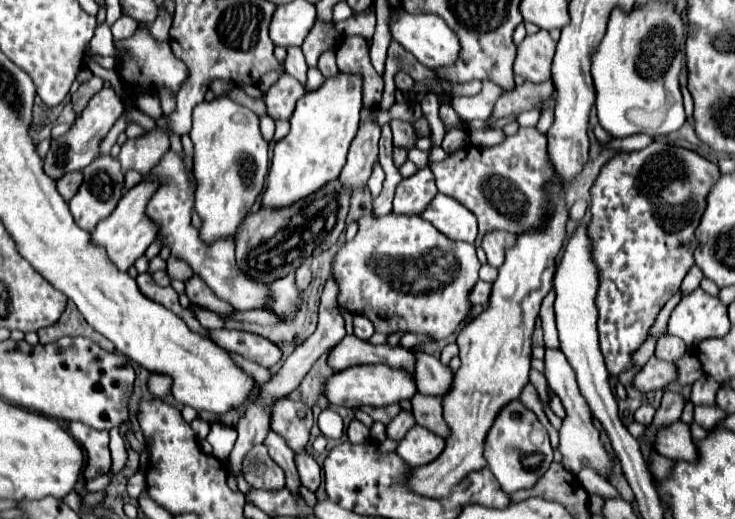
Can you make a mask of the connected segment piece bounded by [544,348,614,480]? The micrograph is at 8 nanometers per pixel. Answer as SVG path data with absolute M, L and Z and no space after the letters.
M546 348L544 376L546 376L550 390L560 396L564 410L566 410L566 418L562 420L562 428L560 428L560 446L558 446L558 450L562 454L562 466L572 474L578 474L582 470L582 460L588 460L588 468L592 468L604 480L610 480L614 476L614 456L610 456L606 452L604 444L600 440L600 432L596 430L596 426L592 422L592 412L588 408L588 402L584 400L584 396L578 390L576 374L560 350Z

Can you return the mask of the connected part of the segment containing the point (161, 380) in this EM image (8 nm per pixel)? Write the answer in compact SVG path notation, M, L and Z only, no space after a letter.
M150 374L150 392L152 392L152 398L164 398L170 394L170 384L172 380L168 380L168 376L154 376Z

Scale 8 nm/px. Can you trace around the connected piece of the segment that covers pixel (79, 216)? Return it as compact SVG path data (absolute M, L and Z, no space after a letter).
M102 154L88 168L84 168L84 182L78 194L70 200L70 212L82 230L94 232L96 224L114 212L122 194L124 194L124 172L120 168L120 162L114 160L110 154Z

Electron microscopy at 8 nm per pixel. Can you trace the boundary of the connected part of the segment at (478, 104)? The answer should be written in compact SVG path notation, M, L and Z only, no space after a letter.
M482 82L482 92L476 96L456 96L452 100L452 108L456 110L458 118L464 122L472 122L472 120L486 120L492 114L494 102L498 100L498 96L502 94L502 90L492 84L492 82Z

